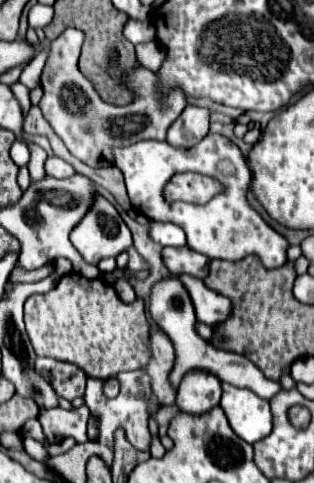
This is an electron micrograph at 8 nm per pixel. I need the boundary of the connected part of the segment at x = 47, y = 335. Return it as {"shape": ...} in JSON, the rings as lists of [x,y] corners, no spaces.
{"shape":[[[75,272],[66,274],[56,285],[46,294],[30,296],[24,304],[26,332],[38,356],[74,362],[90,378],[98,380],[138,370],[148,362],[146,336],[150,322],[142,300],[124,304],[104,280],[88,280]]]}

